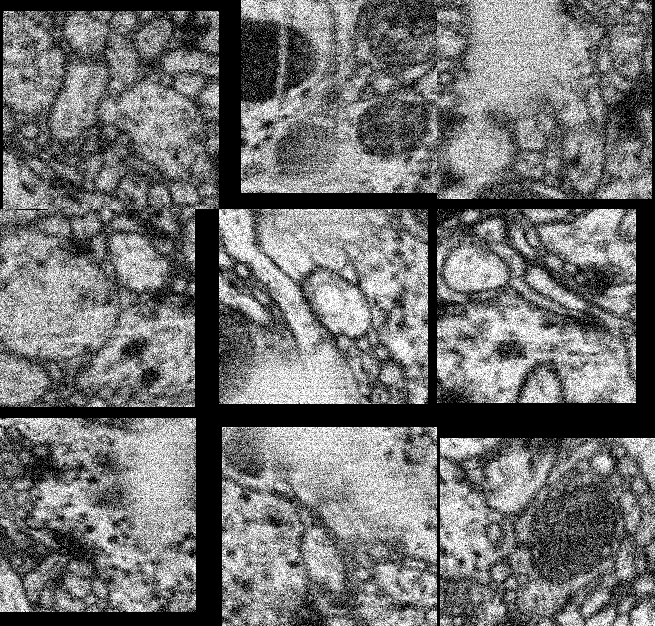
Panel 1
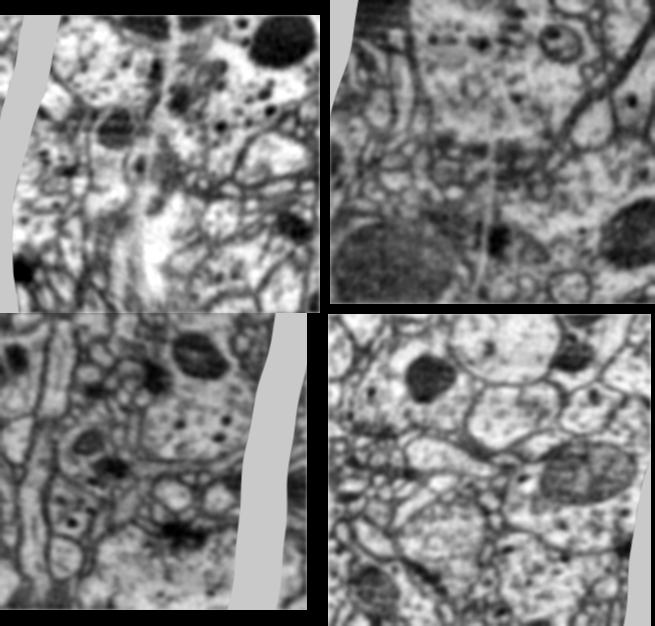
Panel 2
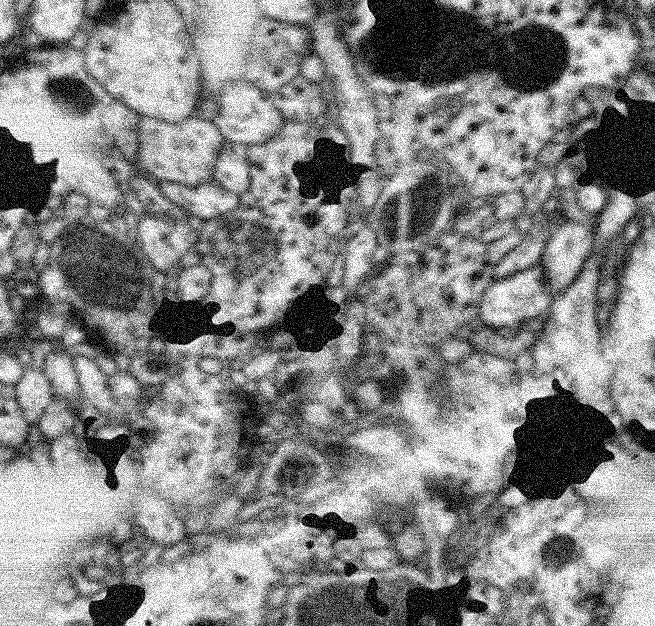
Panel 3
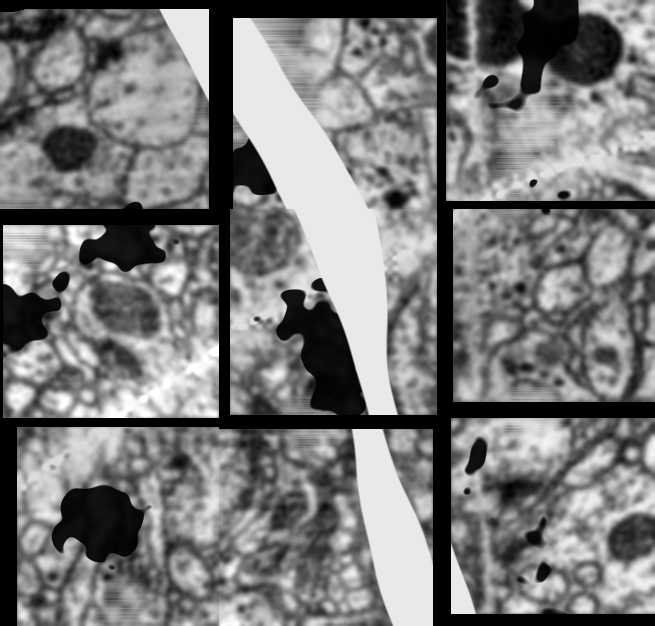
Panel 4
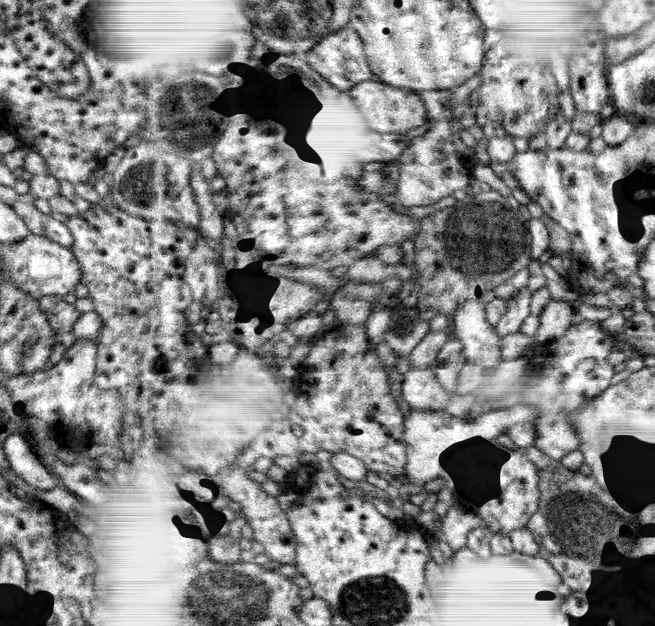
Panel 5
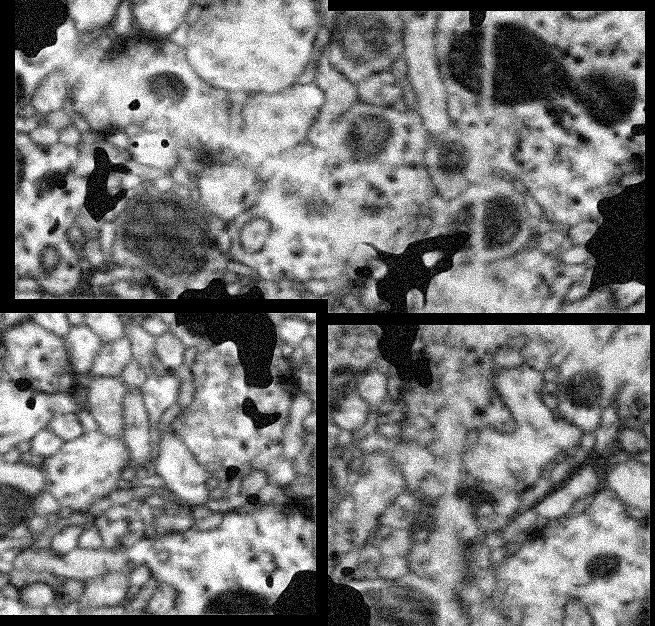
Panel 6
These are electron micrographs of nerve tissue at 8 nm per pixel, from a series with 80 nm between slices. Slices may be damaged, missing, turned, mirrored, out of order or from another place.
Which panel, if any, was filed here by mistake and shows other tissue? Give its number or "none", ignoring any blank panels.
none

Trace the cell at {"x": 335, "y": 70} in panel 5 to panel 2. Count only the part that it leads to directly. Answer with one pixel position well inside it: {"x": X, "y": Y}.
{"x": 628, "y": 372}

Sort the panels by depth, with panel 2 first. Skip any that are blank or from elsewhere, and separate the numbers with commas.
2, 4, 3, 6, 1, 5

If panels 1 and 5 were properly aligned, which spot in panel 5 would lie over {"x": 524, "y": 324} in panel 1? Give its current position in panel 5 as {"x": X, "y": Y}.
{"x": 1, "y": 510}

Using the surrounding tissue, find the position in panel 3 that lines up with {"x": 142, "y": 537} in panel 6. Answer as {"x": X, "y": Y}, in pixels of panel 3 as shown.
{"x": 120, "y": 576}

